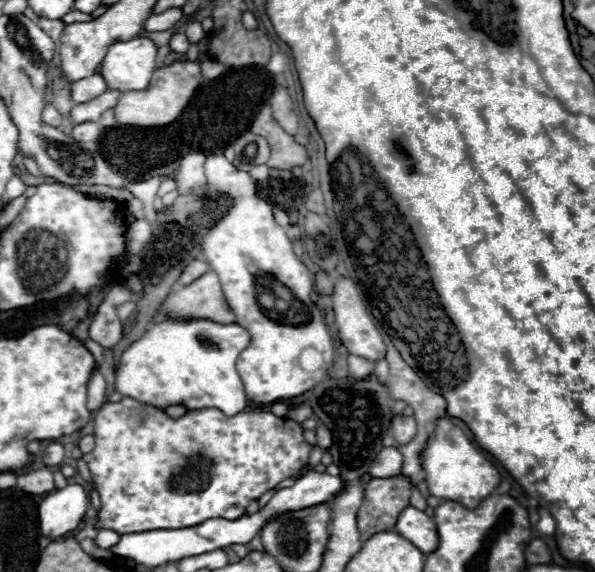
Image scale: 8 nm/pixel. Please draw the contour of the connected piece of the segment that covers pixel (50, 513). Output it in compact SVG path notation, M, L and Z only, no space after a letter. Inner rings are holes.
M68 484L44 496L38 508L40 530L48 538L62 538L74 532L88 508L88 494L80 484Z

